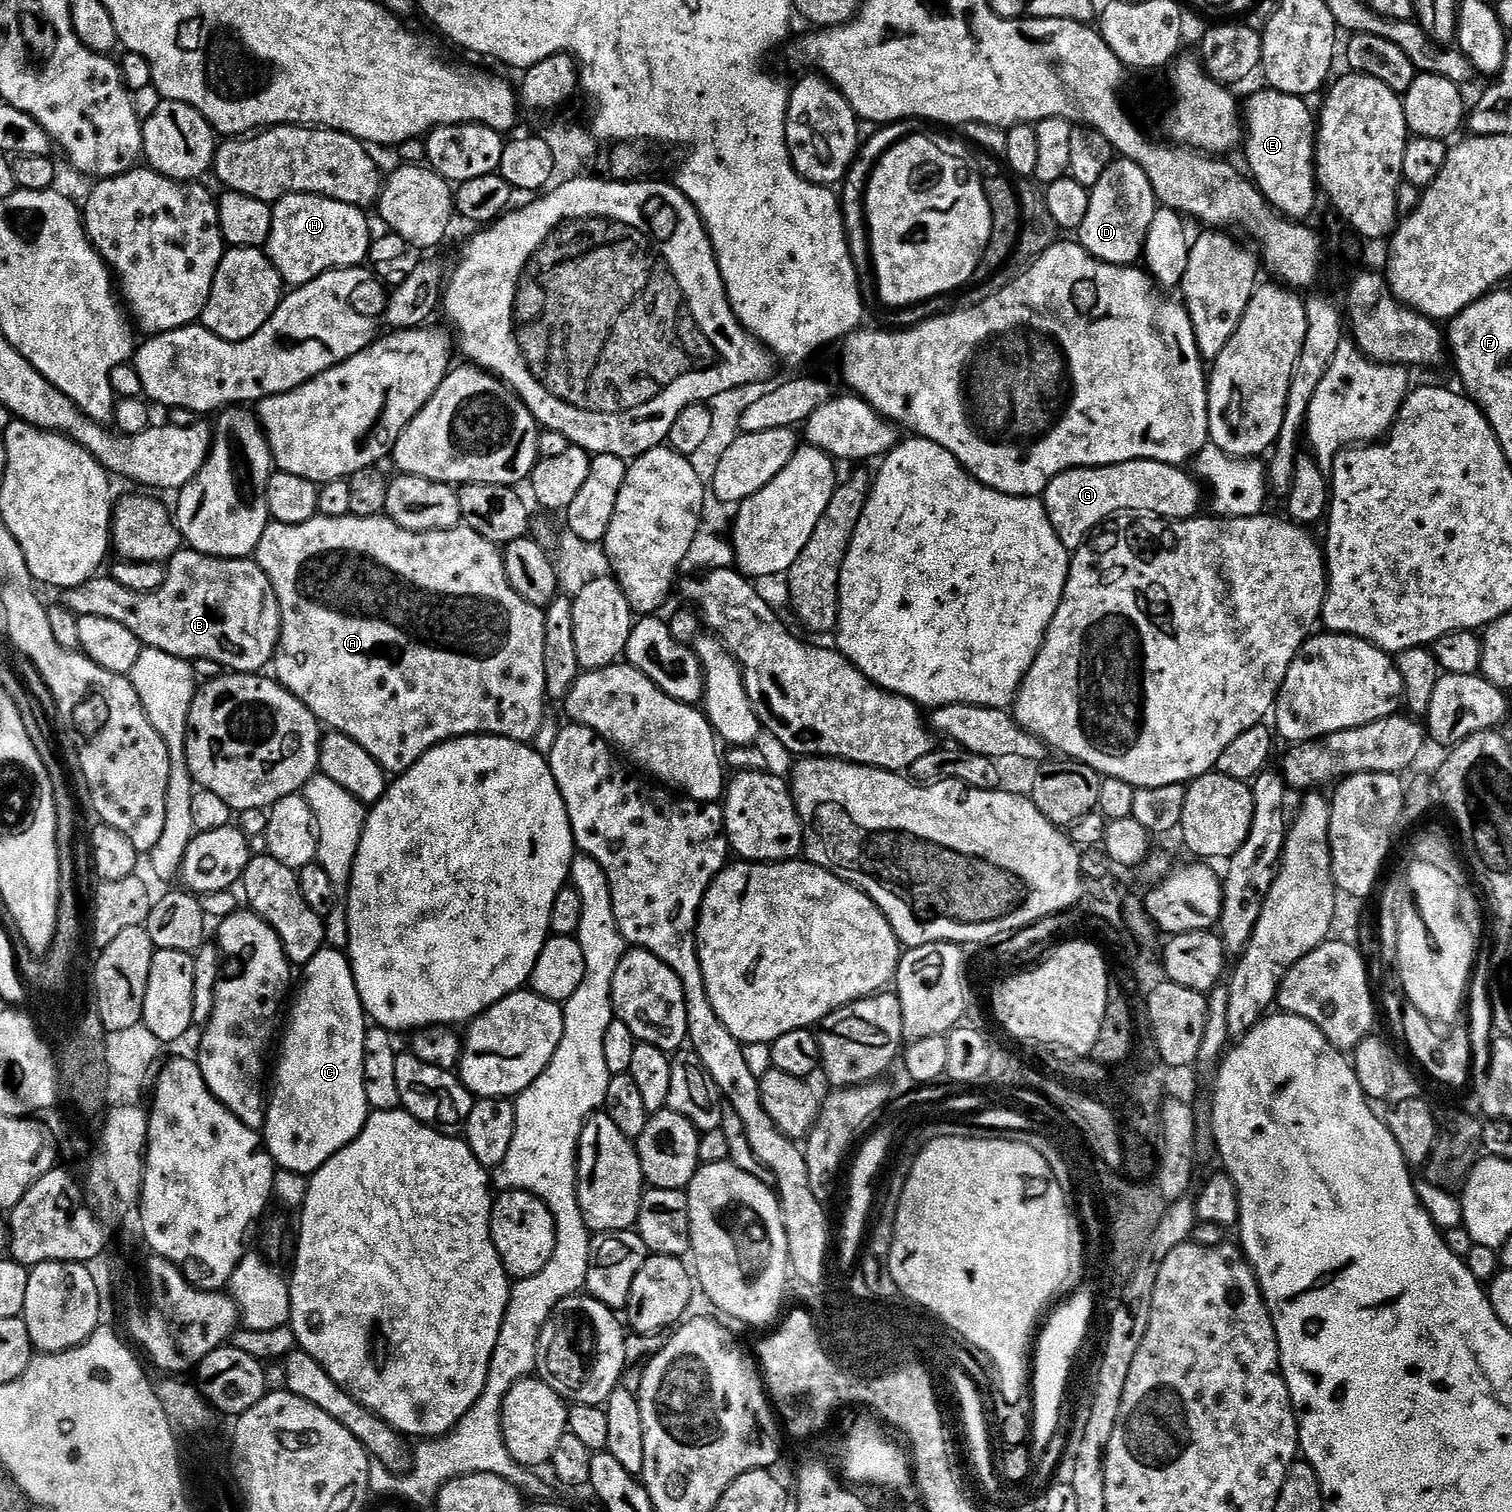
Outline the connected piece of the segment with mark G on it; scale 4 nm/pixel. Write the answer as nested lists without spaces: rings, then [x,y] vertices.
[[[1127,460],[1121,464],[1107,464],[1104,468],[1070,468],[1053,476],[1044,485],[1044,510],[1058,538],[1066,546],[1079,545],[1083,541],[1080,539],[1095,524],[1102,523],[1115,512],[1140,512],[1136,514],[1186,520],[1201,511],[1202,488],[1184,470],[1183,467],[1163,464],[1157,460]]]

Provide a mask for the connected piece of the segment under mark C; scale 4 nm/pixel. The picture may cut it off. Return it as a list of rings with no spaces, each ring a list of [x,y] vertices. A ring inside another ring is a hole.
[[[315,956],[306,965],[303,965],[304,981],[300,984],[300,993],[296,996],[296,1001],[292,1004],[292,1013],[288,1016],[288,1029],[284,1032],[284,1049],[280,1052],[280,1061],[276,1064],[276,1081],[272,1084],[272,1097],[267,1097],[266,1111],[264,1114],[264,1126],[262,1129],[262,1144],[269,1156],[272,1157],[277,1169],[286,1172],[297,1172],[298,1175],[308,1178],[313,1172],[316,1172],[326,1163],[334,1153],[342,1150],[348,1145],[355,1136],[364,1129],[364,1123],[368,1121],[370,1109],[368,1107],[368,1099],[366,1098],[366,1086],[364,1085],[364,1057],[362,1048],[359,1043],[348,1044],[352,1040],[352,1036],[348,1033],[348,1028],[344,1023],[347,1022],[348,1016],[343,1012],[344,996],[340,992],[328,992],[328,988],[324,984],[319,984],[320,971],[323,970],[323,959]]]

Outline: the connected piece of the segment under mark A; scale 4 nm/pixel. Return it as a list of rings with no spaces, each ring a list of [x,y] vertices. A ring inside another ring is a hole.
[[[319,514],[312,517],[311,520],[302,522],[301,524],[277,524],[269,523],[268,529],[262,534],[262,538],[258,542],[254,553],[256,563],[262,566],[262,570],[270,578],[270,582],[274,586],[274,594],[278,600],[280,607],[280,637],[276,646],[274,655],[274,673],[275,679],[290,694],[294,694],[294,698],[298,698],[307,706],[321,725],[327,726],[333,732],[341,732],[350,738],[354,738],[354,742],[358,742],[358,746],[362,746],[366,750],[366,754],[370,754],[370,758],[374,758],[380,767],[388,774],[399,774],[405,772],[411,764],[418,762],[418,758],[428,752],[436,744],[442,744],[445,740],[455,740],[457,736],[504,736],[508,740],[518,740],[521,742],[535,741],[536,731],[540,728],[540,723],[544,720],[544,704],[546,705],[547,680],[549,673],[544,672],[544,616],[539,607],[530,602],[526,602],[514,589],[510,586],[510,582],[504,573],[504,558],[499,547],[495,548],[491,544],[489,537],[482,532],[475,532],[474,529],[467,526],[457,526],[455,528],[442,528],[433,532],[415,532],[414,530],[406,530],[402,526],[398,526],[393,520],[389,520],[384,514],[347,514],[340,517],[321,516]]]

